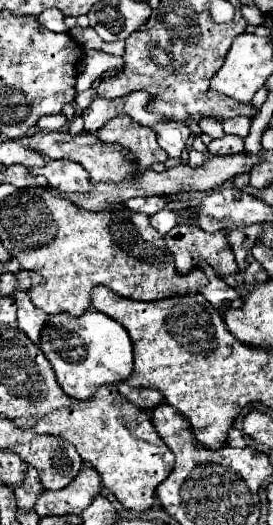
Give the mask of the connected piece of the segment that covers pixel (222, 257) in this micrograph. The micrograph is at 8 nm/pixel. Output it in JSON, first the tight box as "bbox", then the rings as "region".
{"bbox":[164,225,236,277],"region":[[[176,225],[164,237],[168,251],[174,255],[178,273],[188,273],[204,259],[218,277],[236,273],[234,253],[228,245],[228,233],[208,233],[198,225]]]}

